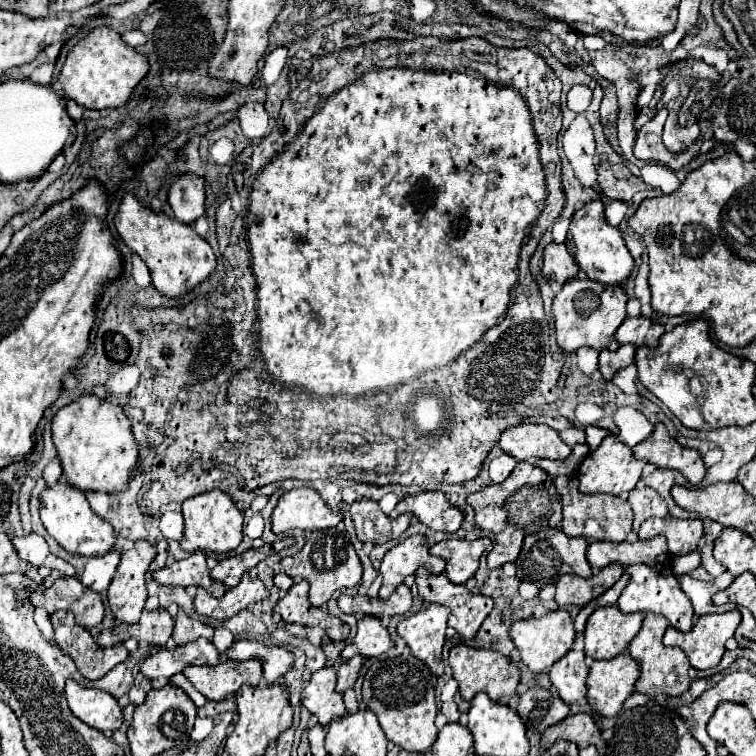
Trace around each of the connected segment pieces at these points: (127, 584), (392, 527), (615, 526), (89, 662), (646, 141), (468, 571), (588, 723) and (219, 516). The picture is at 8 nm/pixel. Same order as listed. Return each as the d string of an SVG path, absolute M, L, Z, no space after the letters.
M135 541L135 545L121 555L121 563L107 593L107 601L115 619L123 623L139 621L147 601L145 573L155 555L157 549L147 541Z
M361 499L351 505L351 517L357 529L357 537L363 543L387 543L391 539L397 539L403 535L403 531L409 527L411 513L403 513L397 519L389 519L377 501L371 499Z
M555 477L553 483L563 505L561 529L569 537L585 537L589 543L591 541L625 541L633 523L633 511L625 499L605 493L585 495L577 489L575 477Z
M55 611L51 615L51 623L55 629L57 647L75 661L79 673L89 681L101 679L129 655L123 643L117 643L113 647L99 647L91 633L85 627L77 625L75 617L67 611Z
M666 109L658 110L655 119L649 121L637 135L635 141L635 157L643 161L657 161L661 165L667 165L671 169L681 169L685 167L697 153L695 143L691 145L691 151L681 151L681 153L671 153L665 149L661 141L661 133L668 116Z
M479 537L475 541L467 541L467 539L445 539L435 543L429 553L443 557L447 561L447 577L461 585L465 583L469 577L475 575L477 567L479 567L479 557L483 555L483 551L491 545L489 537Z
M589 713L569 715L561 723L551 725L541 737L541 747L549 749L557 739L573 741L577 745L595 745L597 751L605 755L605 741L601 739L601 731Z
M211 489L187 499L183 503L183 517L185 517L185 531L183 531L181 549L189 553L195 553L195 551L227 553L227 551L233 551L243 539L243 533L241 533L243 511L239 511L235 501L221 489Z

